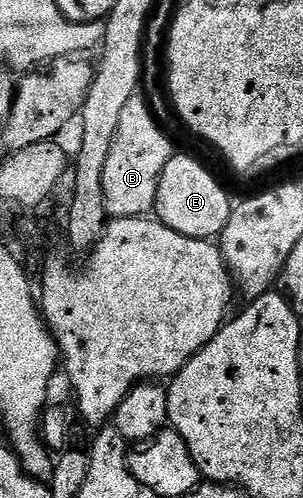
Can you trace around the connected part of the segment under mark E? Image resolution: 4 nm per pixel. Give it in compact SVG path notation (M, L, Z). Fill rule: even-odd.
M174 153L171 160L167 160L167 168L163 170L160 180L159 192L157 193L156 217L167 228L179 232L188 238L203 238L206 240L216 239L227 228L231 201L229 194L217 183L217 178L201 162L196 162L189 154Z

